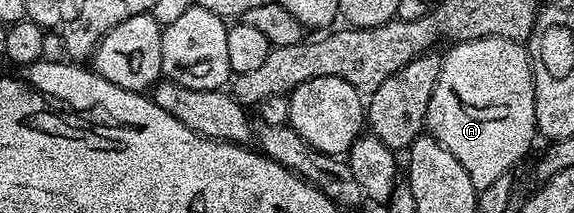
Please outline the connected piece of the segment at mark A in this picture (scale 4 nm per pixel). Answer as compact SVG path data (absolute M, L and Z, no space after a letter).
M480 38L448 47L441 59L439 80L431 92L425 125L428 133L467 168L480 192L510 173L538 137L535 120L533 67L528 49L506 38Z

